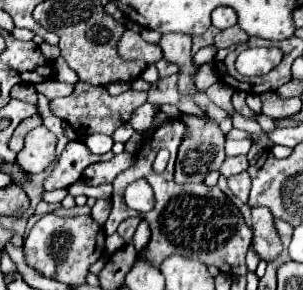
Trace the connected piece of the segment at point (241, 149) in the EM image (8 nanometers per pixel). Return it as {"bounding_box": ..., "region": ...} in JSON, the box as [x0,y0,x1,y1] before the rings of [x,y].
{"bounding_box":[226,139,250,155],"region":[[[226,139],[226,155],[246,155],[250,149],[250,143],[238,143],[232,139]]]}

